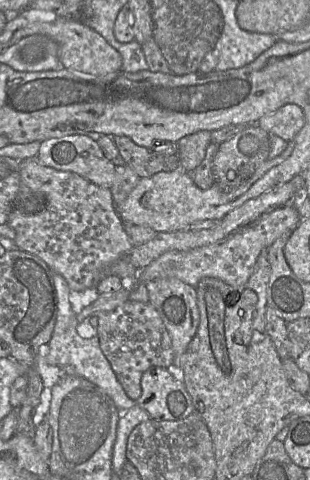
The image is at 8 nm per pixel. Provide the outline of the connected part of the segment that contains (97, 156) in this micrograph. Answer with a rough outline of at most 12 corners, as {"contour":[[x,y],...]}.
{"contour":[[89,135],[42,141],[36,159],[108,189],[116,167]]}

